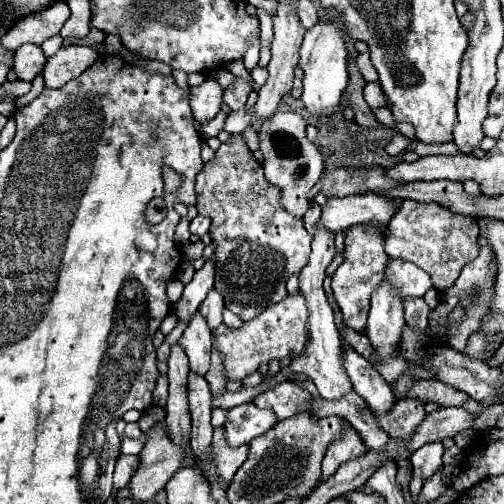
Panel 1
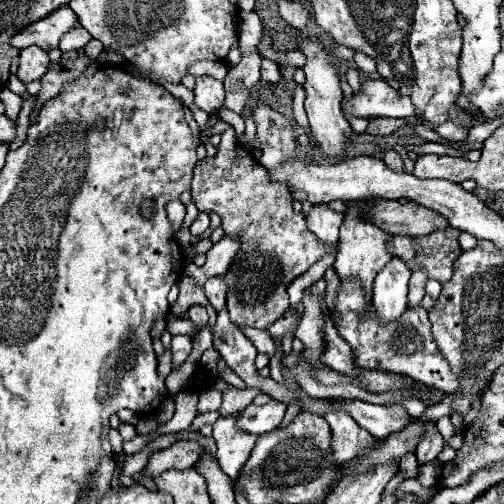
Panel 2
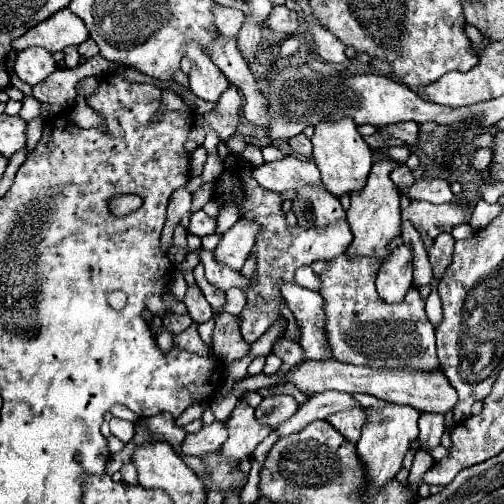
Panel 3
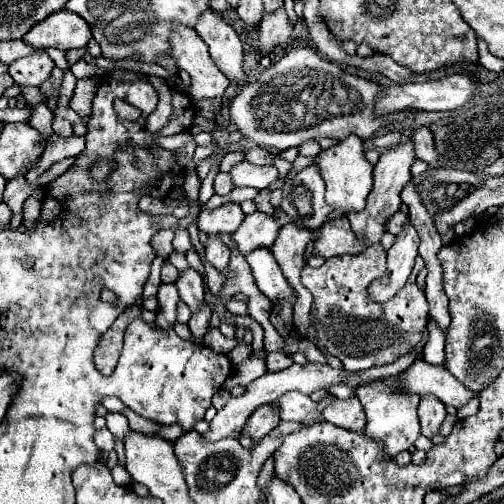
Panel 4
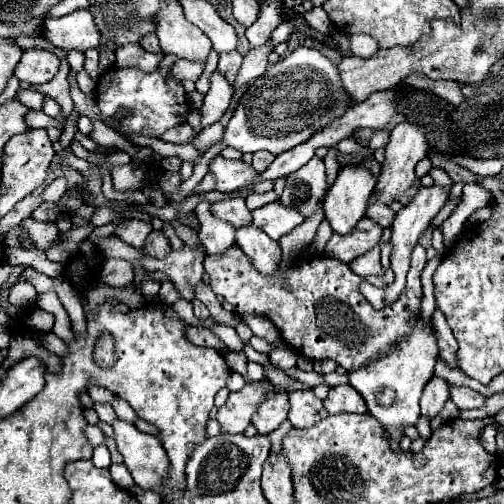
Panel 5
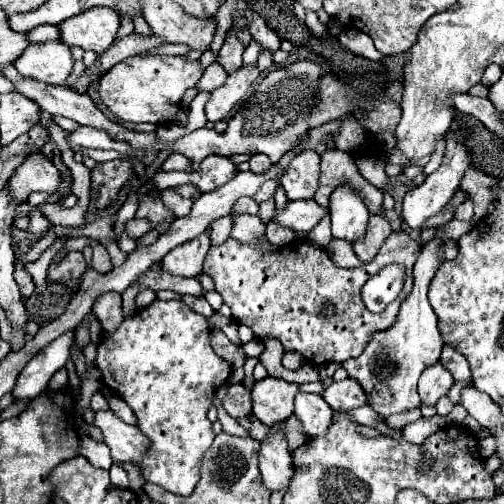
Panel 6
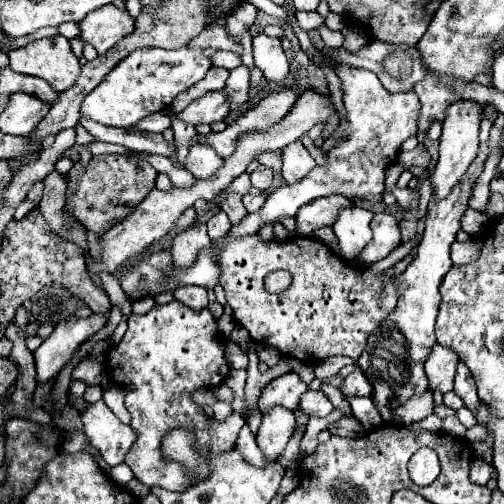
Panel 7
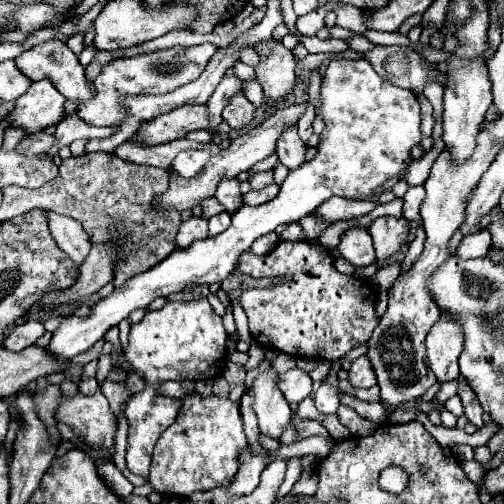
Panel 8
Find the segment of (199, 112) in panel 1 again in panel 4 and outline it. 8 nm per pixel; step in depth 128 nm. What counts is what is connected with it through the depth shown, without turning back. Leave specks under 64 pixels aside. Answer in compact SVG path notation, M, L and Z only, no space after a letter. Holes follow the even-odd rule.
M178 28L172 34L172 58L178 68L190 74L190 98L220 98L230 80L216 68L208 46L192 28Z

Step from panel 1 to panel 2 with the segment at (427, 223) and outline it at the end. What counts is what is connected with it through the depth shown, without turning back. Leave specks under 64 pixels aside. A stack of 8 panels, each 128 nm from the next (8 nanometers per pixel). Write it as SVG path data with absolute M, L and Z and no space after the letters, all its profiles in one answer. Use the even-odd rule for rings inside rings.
M454 228L436 230L428 236L390 236L386 248L410 270L422 270L428 278L446 284L452 278L458 256L462 254L458 236L460 230Z

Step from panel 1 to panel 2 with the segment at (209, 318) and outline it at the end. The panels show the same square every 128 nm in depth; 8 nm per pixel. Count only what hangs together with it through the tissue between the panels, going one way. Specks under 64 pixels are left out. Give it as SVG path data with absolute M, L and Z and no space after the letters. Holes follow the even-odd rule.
M222 276L208 280L208 284L204 284L204 292L216 312L220 312L226 306L226 284L224 284Z

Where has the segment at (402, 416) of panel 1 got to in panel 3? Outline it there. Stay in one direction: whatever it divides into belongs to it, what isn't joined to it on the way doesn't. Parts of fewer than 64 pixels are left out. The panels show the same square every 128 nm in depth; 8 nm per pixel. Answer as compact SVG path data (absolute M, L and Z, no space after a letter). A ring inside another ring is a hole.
M322 392L322 394L314 394L312 398L308 398L298 412L286 420L280 428L276 428L280 432L280 436L288 436L294 432L300 432L306 424L326 418L330 414L336 412L344 412L344 410L352 410L352 408L362 408L352 394L344 394L344 392Z

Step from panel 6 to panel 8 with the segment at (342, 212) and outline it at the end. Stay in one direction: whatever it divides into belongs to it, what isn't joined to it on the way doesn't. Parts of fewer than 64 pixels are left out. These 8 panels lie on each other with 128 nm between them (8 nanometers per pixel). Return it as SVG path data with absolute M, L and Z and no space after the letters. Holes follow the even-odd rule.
M348 228L342 234L340 244L336 248L348 262L352 262L358 268L360 266L370 266L370 264L376 262L374 248L372 248L372 238L370 238L366 228Z

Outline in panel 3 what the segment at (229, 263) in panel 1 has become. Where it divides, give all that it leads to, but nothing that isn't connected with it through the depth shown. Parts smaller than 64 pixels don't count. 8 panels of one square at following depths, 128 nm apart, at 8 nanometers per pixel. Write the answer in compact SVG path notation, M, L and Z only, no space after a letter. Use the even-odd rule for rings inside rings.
M230 86L216 102L216 108L204 114L204 120L218 132L222 140L226 140L236 132L236 126L240 122L240 106L242 106L242 98L238 90ZM230 154L228 160L224 160L224 172L216 180L214 188L214 200L218 202L220 208L224 208L226 204L234 204L240 212L240 218L254 220L262 228L252 248L252 256L256 258L256 280L246 288L246 306L240 312L240 330L244 340L250 345L270 328L272 324L270 320L276 322L280 318L280 306L284 304L280 286L286 282L294 282L296 268L310 266L316 260L332 260L338 254L344 254L352 242L352 232L346 220L328 228L312 228L312 230L300 226L288 228L286 216L282 212L280 194L262 188L252 178L252 172L254 172L252 164L238 158L236 154Z

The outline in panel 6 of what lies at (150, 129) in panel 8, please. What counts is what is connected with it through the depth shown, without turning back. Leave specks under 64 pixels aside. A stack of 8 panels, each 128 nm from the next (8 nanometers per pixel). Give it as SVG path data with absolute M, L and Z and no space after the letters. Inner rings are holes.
M250 64L250 66L244 66L236 72L232 72L226 80L224 86L216 88L212 94L210 94L210 100L206 102L204 111L208 116L210 122L218 122L218 120L224 120L232 106L244 98L244 94L248 92L250 84L254 84L258 78L260 78L260 68L258 64Z

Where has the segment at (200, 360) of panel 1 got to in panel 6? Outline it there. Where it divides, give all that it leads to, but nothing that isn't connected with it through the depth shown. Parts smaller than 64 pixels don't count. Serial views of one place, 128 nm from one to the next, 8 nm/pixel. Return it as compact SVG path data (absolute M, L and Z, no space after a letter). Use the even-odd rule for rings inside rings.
M200 234L198 238L184 242L170 250L164 260L162 268L170 272L172 276L182 276L182 278L196 278L202 272L202 262L204 256L210 248L210 240L206 234Z

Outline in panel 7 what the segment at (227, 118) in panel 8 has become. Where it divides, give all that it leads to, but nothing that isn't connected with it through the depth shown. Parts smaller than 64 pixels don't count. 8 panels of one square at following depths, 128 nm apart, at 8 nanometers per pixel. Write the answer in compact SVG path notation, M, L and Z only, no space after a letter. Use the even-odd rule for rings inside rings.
M244 64L234 68L234 70L230 70L230 76L226 80L226 88L224 90L228 94L232 110L248 100L248 88L250 88L250 70Z

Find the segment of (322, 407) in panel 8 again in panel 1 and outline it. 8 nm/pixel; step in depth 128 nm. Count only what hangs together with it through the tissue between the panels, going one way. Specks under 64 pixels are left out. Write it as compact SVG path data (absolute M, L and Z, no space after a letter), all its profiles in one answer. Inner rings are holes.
M240 404L228 410L228 420L224 424L224 436L230 446L250 444L256 436L262 436L276 424L276 414L268 408L258 408L256 404Z

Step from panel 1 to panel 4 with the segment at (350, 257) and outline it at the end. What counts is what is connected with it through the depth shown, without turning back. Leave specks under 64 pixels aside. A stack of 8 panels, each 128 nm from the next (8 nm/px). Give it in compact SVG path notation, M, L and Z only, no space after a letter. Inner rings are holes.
M412 142L400 144L398 148L390 148L384 154L380 154L378 164L374 166L374 186L372 186L368 198L366 198L364 210L348 214L352 230L356 232L358 238L364 238L364 242L368 246L380 242L380 238L386 232L386 222L400 210L400 206L402 206L400 186L404 186L412 178L410 176L410 166L412 166L414 160L416 160L416 154L414 154L414 148L412 148Z

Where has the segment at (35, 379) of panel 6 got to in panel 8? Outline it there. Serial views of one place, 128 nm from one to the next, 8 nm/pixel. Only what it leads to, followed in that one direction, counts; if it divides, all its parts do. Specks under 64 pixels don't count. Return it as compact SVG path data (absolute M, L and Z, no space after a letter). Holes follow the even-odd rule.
M360 58L332 60L320 94L326 128L320 134L318 154L302 168L288 174L274 200L262 206L242 206L236 214L232 214L228 230L206 240L196 240L184 250L172 252L172 256L156 264L156 268L134 276L128 284L116 288L108 298L98 300L86 318L64 318L46 346L48 354L70 360L94 346L110 326L116 326L132 310L148 308L148 304L156 298L180 292L192 284L222 284L222 280L236 268L240 252L250 250L252 242L262 234L274 232L280 224L298 222L332 196L366 200L366 196L374 196L376 188L380 188L386 180L402 172L404 162L410 158L410 148L422 140L420 104L414 92L388 84L366 60Z

